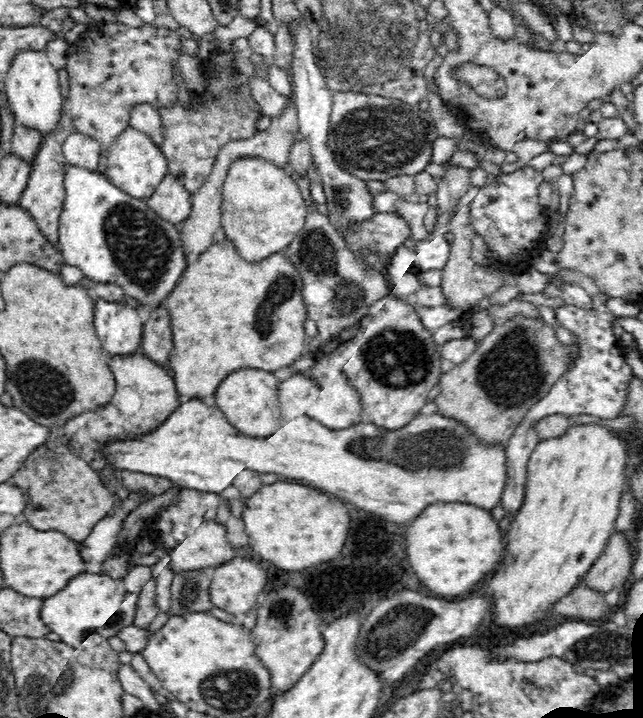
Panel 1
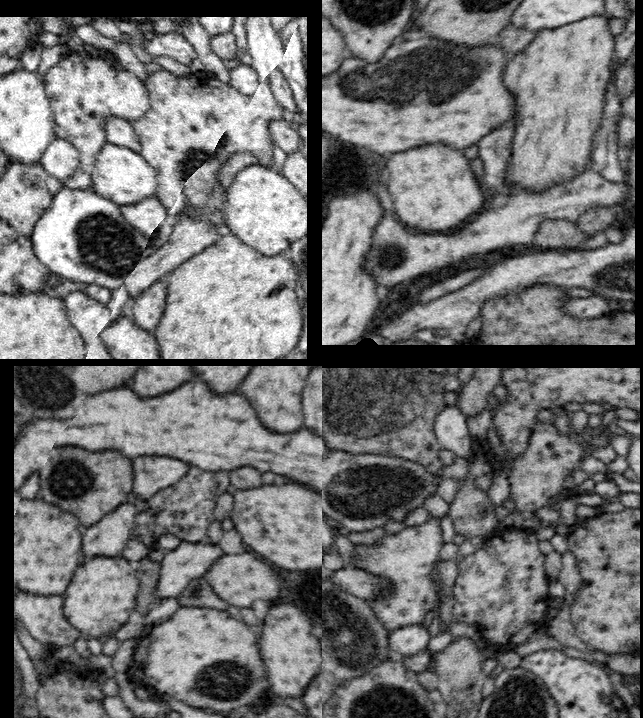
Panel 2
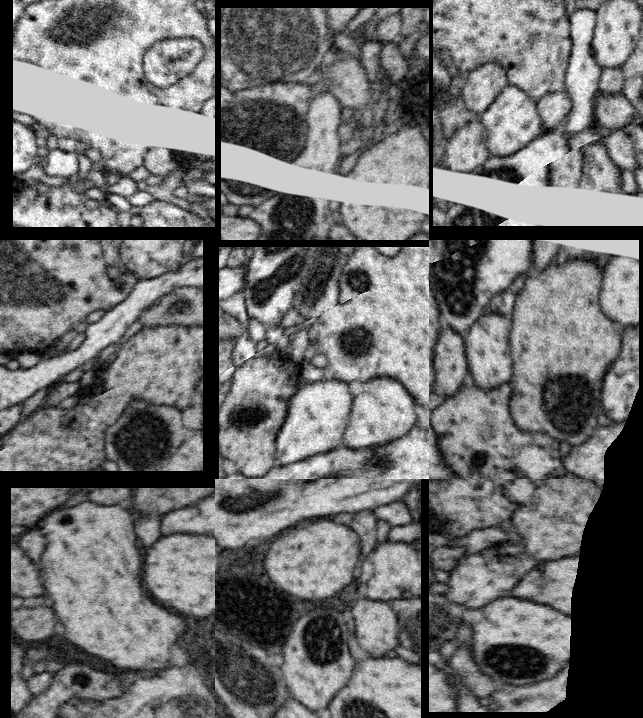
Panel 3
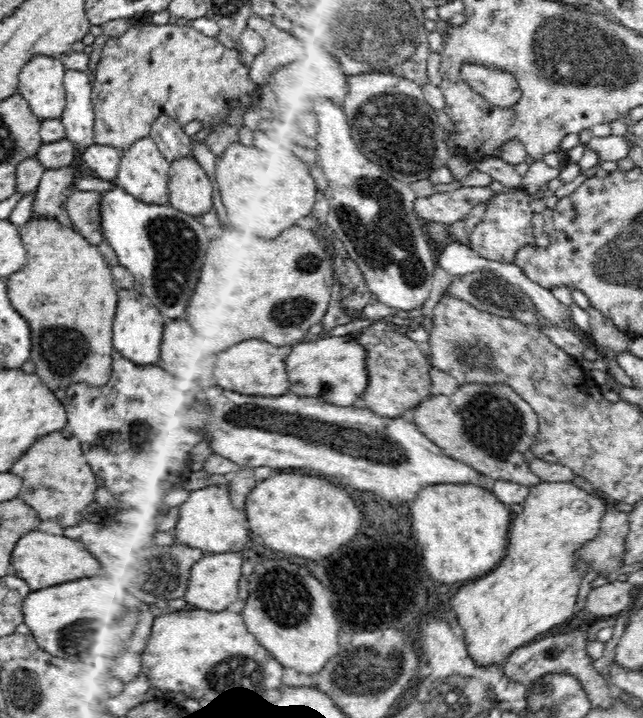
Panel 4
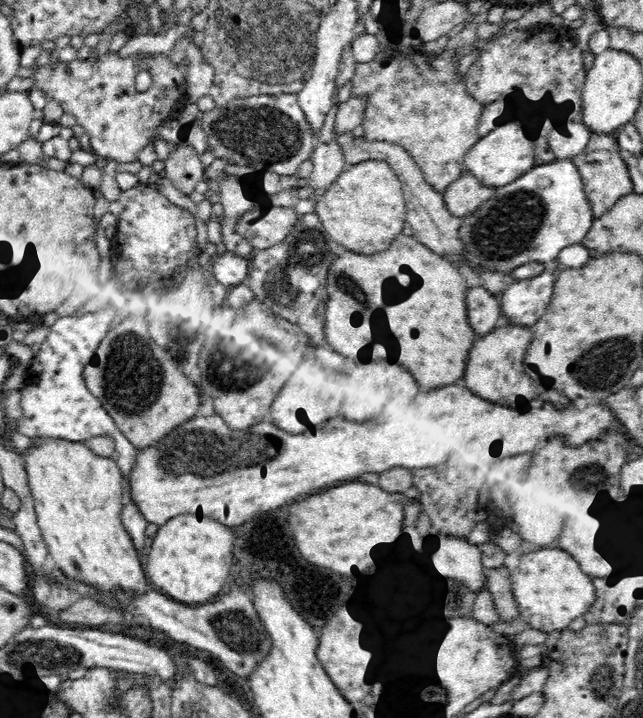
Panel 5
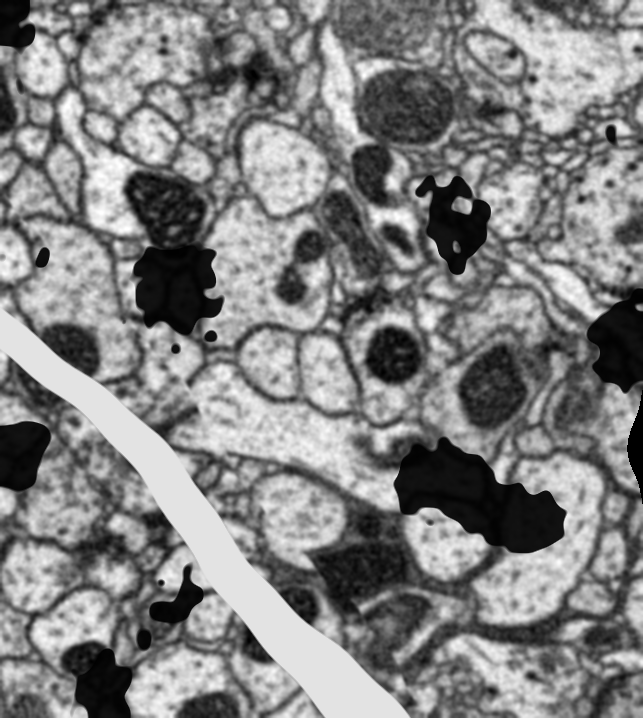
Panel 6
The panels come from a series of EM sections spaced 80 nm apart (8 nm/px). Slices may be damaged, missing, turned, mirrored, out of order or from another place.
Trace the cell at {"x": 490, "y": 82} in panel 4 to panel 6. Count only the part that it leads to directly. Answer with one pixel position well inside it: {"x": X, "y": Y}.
{"x": 501, "y": 59}

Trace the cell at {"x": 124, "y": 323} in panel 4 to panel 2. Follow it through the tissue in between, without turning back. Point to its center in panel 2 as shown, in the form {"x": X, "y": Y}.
{"x": 88, "y": 317}

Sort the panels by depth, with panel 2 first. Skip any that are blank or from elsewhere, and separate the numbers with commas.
2, 5, 1, 6, 3, 4

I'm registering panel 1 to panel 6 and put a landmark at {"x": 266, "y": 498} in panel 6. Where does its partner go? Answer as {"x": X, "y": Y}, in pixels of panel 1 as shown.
{"x": 267, "y": 513}

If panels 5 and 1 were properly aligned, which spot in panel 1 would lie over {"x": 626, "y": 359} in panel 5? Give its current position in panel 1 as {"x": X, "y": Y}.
{"x": 18, "y": 386}

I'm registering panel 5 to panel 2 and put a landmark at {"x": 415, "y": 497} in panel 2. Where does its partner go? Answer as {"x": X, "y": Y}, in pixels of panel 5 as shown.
{"x": 233, "y": 138}

